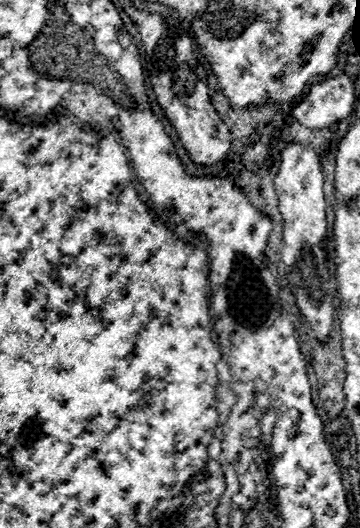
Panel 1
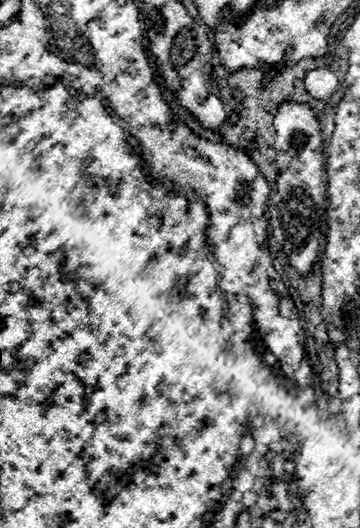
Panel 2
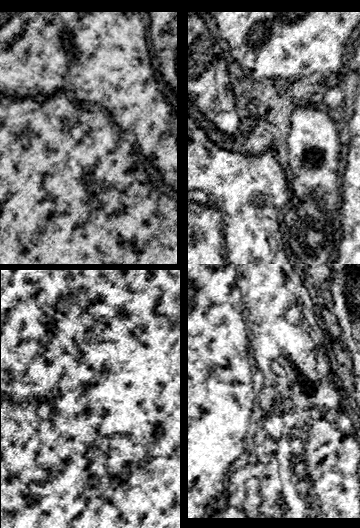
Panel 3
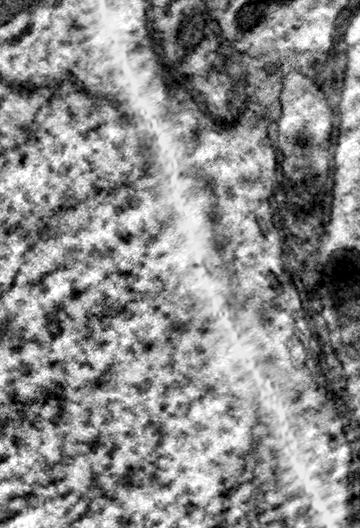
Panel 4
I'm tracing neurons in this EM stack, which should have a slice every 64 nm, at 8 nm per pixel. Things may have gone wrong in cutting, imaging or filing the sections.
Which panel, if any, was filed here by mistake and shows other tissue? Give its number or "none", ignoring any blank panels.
none

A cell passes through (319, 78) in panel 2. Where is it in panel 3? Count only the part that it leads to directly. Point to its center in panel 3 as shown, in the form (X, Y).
(334, 99)

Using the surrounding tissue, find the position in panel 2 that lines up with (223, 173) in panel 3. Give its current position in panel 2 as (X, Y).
(209, 155)

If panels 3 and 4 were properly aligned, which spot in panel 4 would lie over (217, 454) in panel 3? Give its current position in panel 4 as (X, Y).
(213, 470)

